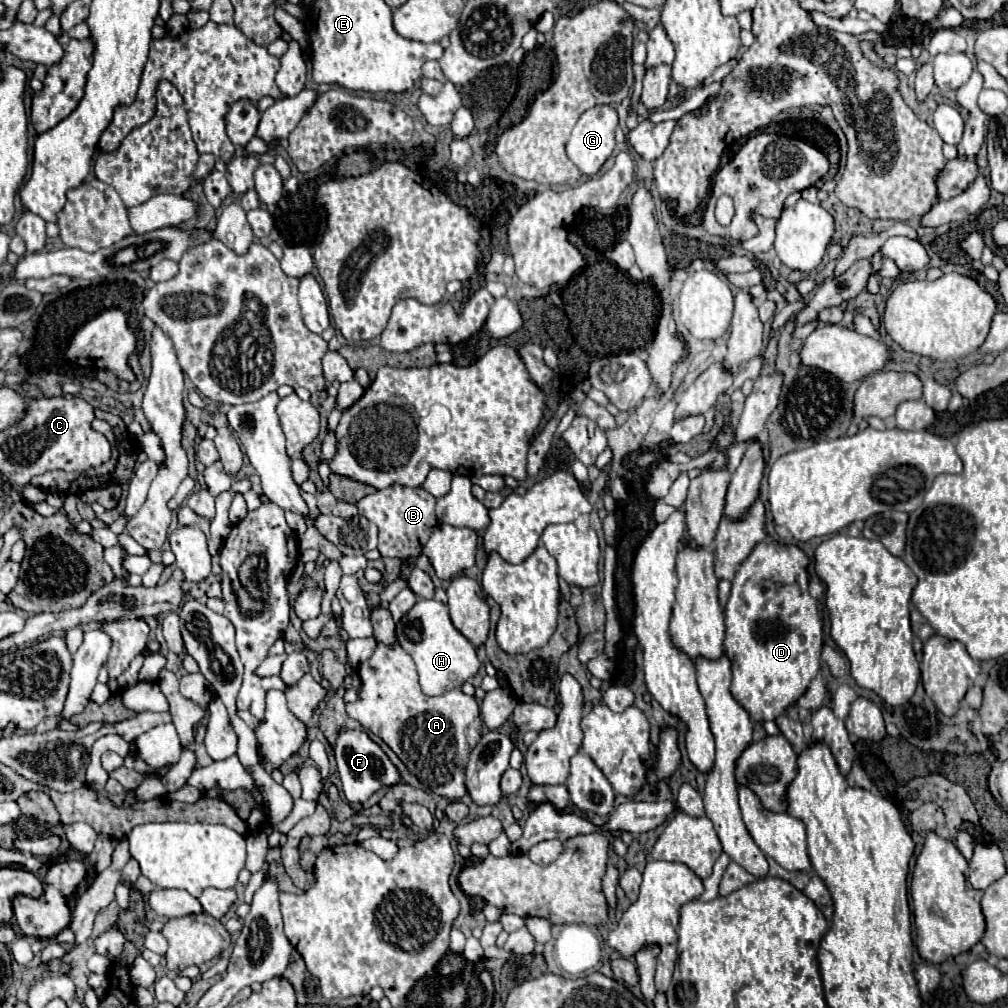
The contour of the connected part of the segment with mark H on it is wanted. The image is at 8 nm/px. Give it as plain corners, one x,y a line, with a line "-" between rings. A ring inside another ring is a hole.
420,599
396,625
396,637
400,647
414,659
420,687
426,695
442,695
462,687
462,683
478,673
476,647
452,625
448,607
436,599

